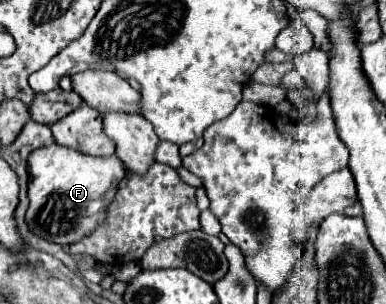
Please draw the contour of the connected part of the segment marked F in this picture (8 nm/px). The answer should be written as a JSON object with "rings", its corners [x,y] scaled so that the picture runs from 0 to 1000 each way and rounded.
{"rings":[[[140,470],[104,484],[73,523],[73,753],[150,806],[187,806],[192,793],[207,793],[269,727],[275,681],[285,674],[316,582],[321,543],[301,510],[238,516]]]}

